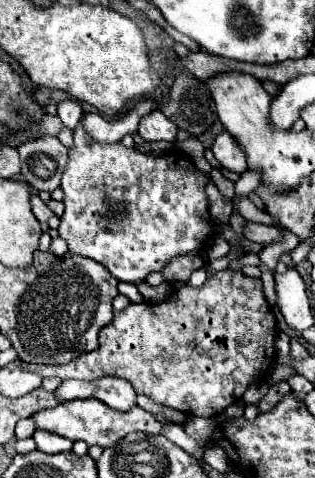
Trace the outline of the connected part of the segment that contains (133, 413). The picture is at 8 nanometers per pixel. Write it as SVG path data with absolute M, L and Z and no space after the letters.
M84 398L84 400L70 400L70 402L62 402L58 404L56 408L50 408L50 410L42 410L38 414L34 414L34 420L36 420L36 426L38 428L44 428L44 430L50 430L54 434L60 434L64 438L70 438L70 440L84 440L88 446L102 446L102 448L108 448L112 444L116 444L118 440L122 440L126 434L130 432L144 432L148 436L156 436L156 434L162 434L164 426L170 424L170 420L166 420L164 416L156 416L156 414L150 414L146 410L142 410L140 406L132 406L128 412L116 412L114 408L102 404L100 400L96 398Z

